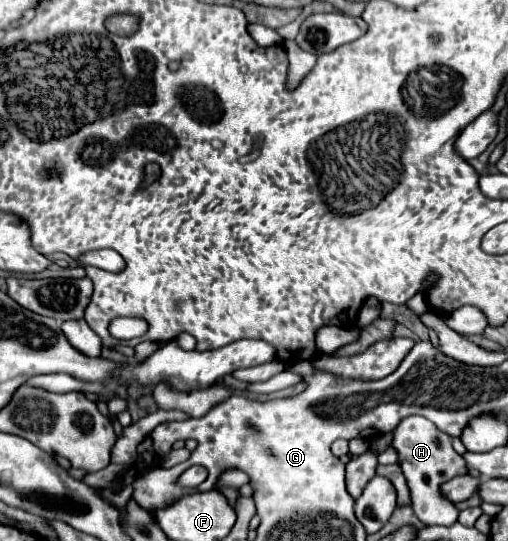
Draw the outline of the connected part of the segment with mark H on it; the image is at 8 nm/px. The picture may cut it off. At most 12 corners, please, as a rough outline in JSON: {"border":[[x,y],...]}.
{"border":[[421,415],[395,427],[391,447],[423,525],[453,525],[441,485],[465,475],[451,437]]}

